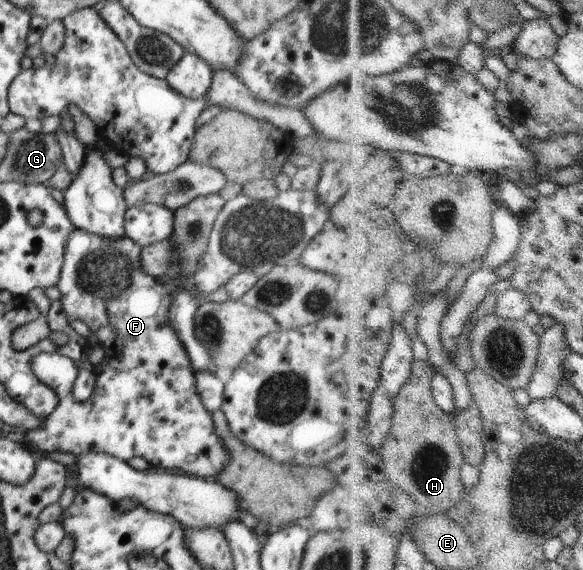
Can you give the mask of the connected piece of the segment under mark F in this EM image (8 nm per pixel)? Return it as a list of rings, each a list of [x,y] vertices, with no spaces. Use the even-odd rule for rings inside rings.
[[[75,229],[64,246],[63,266],[57,289],[60,304],[66,318],[75,318],[86,324],[98,338],[105,352],[107,366],[99,369],[94,394],[83,402],[73,400],[72,387],[77,377],[77,368],[67,356],[57,352],[38,354],[32,359],[32,371],[42,384],[52,388],[59,398],[54,412],[32,432],[25,432],[22,444],[36,458],[48,458],[50,453],[72,453],[76,456],[87,452],[100,452],[130,460],[142,456],[154,468],[182,470],[190,476],[210,480],[210,476],[222,472],[230,456],[216,434],[213,415],[206,410],[200,395],[196,392],[196,377],[192,364],[188,362],[186,348],[182,346],[176,330],[168,326],[166,310],[172,304],[172,292],[166,285],[158,284],[152,276],[146,275],[142,266],[141,247],[128,236],[111,240],[90,232]]]

